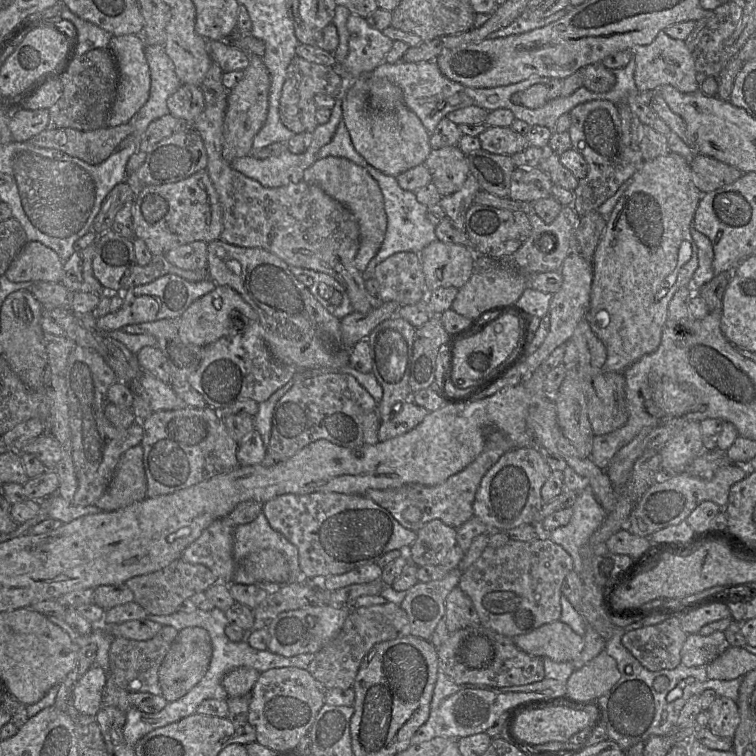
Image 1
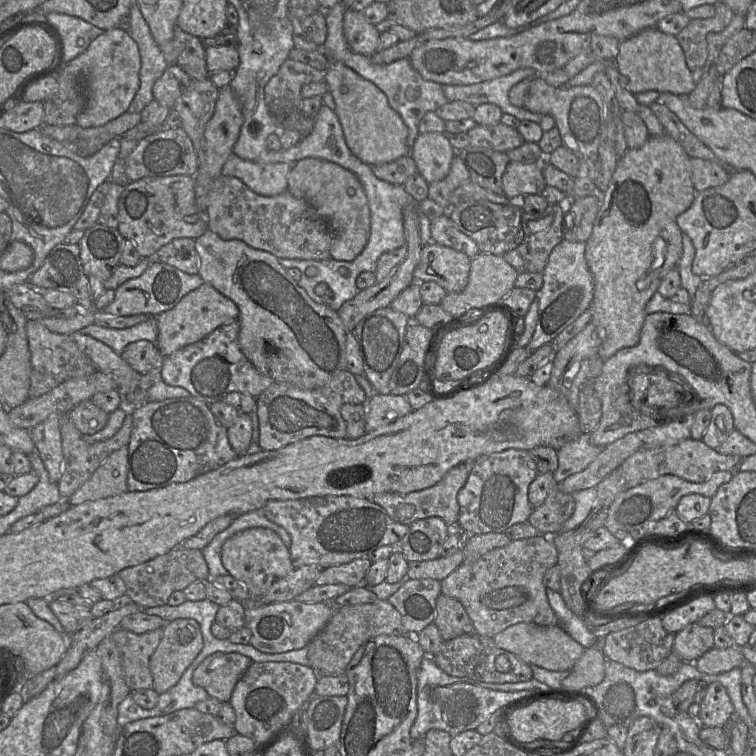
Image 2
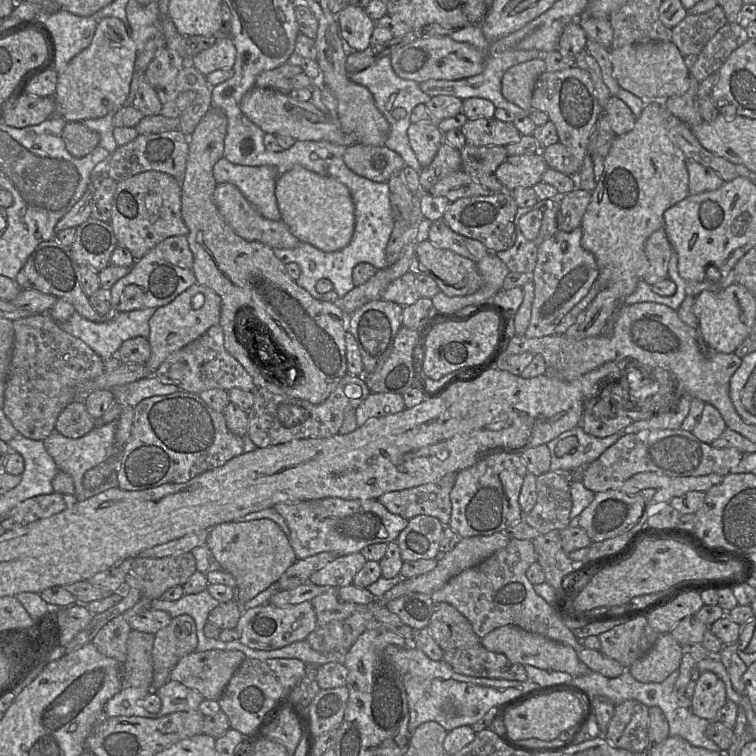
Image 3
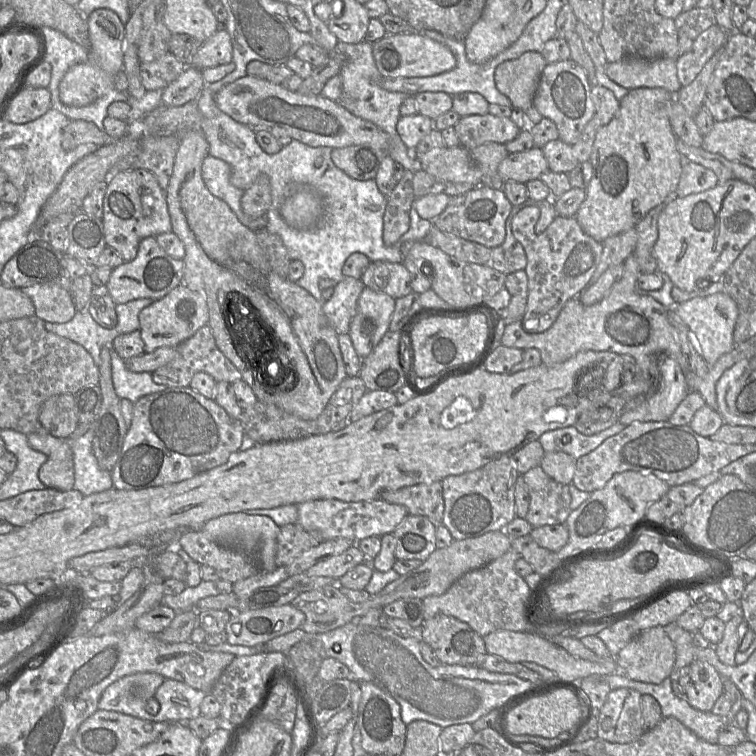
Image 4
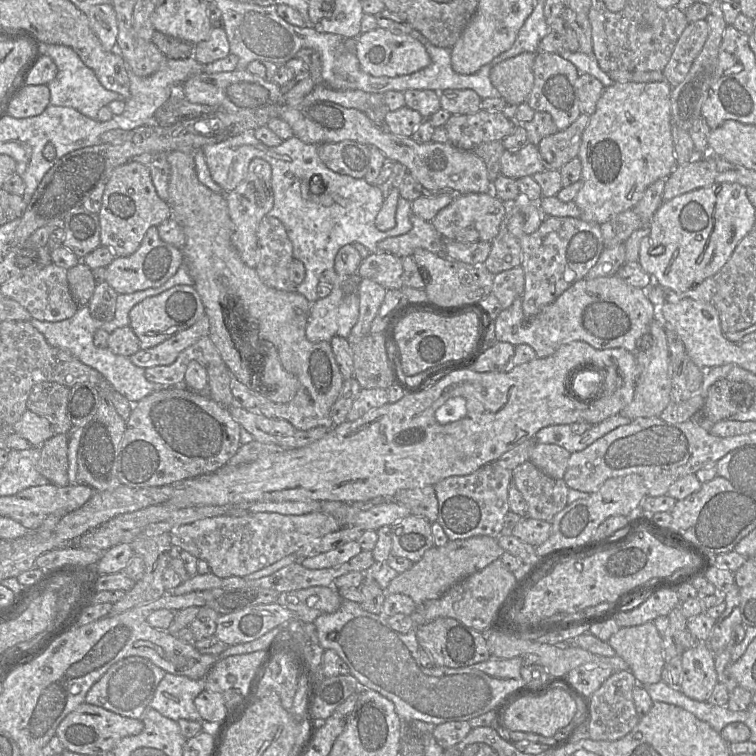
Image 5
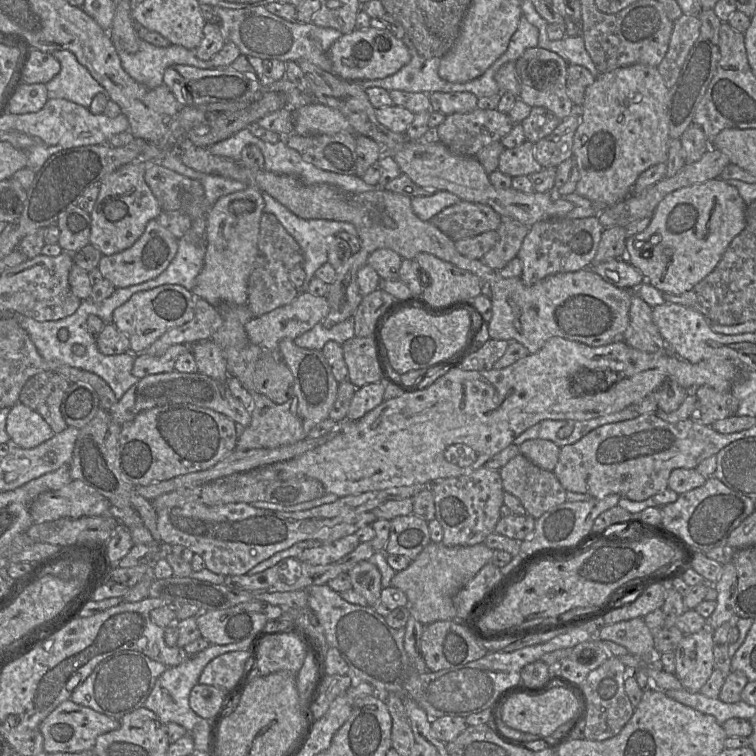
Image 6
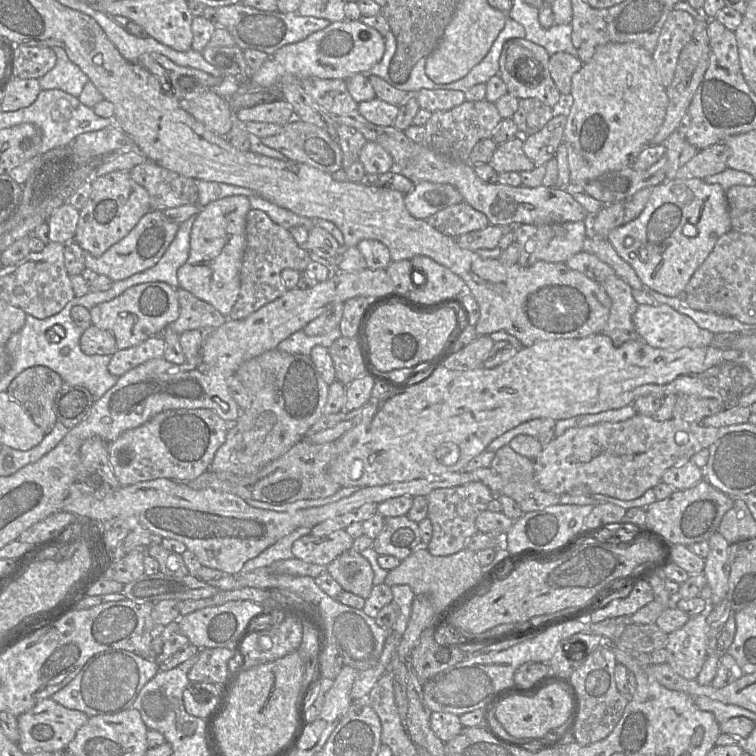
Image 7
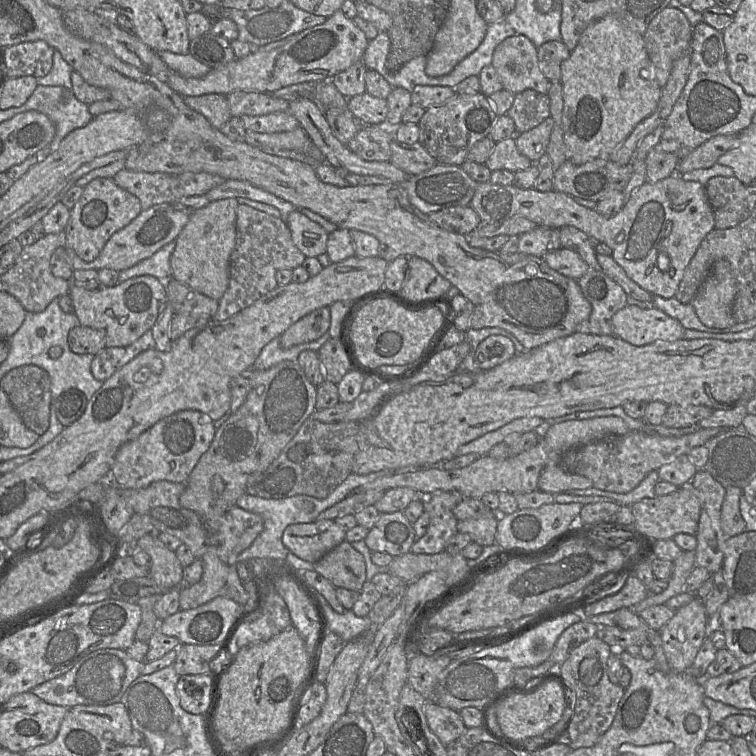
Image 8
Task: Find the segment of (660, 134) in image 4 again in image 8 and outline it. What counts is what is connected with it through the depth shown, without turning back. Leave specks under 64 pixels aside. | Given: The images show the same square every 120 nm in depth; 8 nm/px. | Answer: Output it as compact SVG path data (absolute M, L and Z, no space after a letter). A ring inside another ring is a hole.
M608 15L587 27L570 56L561 64L563 90L562 130L568 159L580 165L594 159L609 159L613 150L635 126L654 112L661 96L653 64L643 37L620 19Z

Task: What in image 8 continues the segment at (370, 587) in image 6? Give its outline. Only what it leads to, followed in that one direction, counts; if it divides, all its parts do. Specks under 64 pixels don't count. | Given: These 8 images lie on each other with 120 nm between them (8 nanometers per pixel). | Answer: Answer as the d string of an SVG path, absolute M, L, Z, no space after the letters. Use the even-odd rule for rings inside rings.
M344 540L314 563L314 571L337 588L361 592L366 581L363 555Z

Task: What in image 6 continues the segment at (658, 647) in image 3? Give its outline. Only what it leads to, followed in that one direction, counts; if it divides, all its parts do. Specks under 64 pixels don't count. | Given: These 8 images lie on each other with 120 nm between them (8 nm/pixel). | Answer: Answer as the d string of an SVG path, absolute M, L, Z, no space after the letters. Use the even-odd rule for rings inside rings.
M644 618L604 625L597 632L597 638L624 646L630 654L638 657L642 661L642 667L630 671L630 674L634 675L642 689L657 688L652 685L652 679L647 675L647 667L652 666L659 653L654 647L652 631Z

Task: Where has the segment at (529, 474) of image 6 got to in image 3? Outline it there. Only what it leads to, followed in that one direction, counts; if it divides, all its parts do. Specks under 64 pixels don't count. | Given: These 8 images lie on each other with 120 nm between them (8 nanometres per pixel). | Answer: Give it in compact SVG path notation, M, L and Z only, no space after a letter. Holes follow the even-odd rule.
M551 470L536 477L537 500L532 510L524 515L524 520L539 534L562 530L570 525L570 482Z

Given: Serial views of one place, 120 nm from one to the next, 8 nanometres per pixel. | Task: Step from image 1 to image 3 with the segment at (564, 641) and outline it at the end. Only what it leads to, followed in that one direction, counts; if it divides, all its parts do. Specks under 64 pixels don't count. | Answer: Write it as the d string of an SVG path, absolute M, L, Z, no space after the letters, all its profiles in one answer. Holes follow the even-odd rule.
M504 625L492 630L480 639L480 644L489 651L504 654L512 663L532 665L545 670L562 671L572 676L584 676L592 672L586 664L580 661L576 651L571 646L526 631L515 625Z

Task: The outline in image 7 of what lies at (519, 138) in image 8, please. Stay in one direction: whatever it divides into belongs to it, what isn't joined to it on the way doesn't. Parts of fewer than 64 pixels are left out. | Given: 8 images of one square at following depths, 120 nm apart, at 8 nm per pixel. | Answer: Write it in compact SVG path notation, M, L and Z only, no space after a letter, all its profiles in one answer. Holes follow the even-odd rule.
M556 114L540 131L524 138L523 150L535 166L544 166L555 157L564 139L567 115Z

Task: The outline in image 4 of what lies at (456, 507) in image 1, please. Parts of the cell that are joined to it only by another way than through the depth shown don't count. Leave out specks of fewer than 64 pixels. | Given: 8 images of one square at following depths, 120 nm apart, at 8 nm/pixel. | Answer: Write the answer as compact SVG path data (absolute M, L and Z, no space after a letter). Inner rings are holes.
M442 481L403 487L396 491L383 491L379 498L390 504L406 507L409 515L422 515L438 527L442 524L444 499Z

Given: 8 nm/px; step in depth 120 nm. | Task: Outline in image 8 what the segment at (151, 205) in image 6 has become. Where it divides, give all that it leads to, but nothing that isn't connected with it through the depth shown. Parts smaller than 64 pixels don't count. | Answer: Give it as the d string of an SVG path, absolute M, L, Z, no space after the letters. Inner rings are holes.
M96 178L83 187L81 197L70 210L64 229L64 247L71 249L83 261L95 260L109 238L128 225L142 211L139 199L119 187L110 178Z

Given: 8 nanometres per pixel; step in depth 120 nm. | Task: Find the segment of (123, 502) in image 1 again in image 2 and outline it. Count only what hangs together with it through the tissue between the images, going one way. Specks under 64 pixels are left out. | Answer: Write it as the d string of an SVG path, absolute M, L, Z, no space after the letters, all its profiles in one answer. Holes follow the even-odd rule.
M128 447L114 451L68 499L71 506L116 496L128 491Z

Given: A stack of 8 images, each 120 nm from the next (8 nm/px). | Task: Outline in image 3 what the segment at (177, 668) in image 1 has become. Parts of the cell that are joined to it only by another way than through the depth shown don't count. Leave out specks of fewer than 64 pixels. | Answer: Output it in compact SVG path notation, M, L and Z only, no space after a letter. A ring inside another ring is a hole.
M180 615L171 620L155 634L153 642L152 691L165 685L170 673L179 660L196 651L198 646L197 627L189 615Z

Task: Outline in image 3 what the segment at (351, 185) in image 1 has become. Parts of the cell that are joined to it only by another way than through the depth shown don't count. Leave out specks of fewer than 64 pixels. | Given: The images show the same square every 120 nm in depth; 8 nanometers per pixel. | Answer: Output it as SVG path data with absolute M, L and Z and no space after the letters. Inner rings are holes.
M296 165L279 176L275 195L280 219L301 242L324 252L339 251L350 243L355 228L355 207L343 183Z

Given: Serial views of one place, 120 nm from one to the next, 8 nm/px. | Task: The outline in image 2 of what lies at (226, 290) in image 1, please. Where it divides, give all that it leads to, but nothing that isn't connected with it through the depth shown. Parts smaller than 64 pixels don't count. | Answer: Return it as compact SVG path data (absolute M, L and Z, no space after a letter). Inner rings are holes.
M203 283L199 288L186 294L172 309L154 317L158 330L155 344L161 355L166 358L183 347L205 338L219 326L237 322L239 309L232 300L211 285Z

